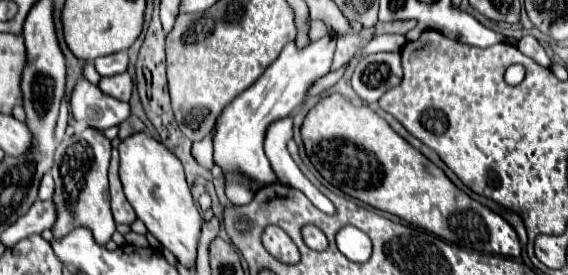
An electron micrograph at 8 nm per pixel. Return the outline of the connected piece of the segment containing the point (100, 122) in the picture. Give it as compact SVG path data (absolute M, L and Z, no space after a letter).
M87 79L77 81L69 103L75 121L83 121L99 131L119 125L131 115L129 103L105 95L97 85L89 83Z

